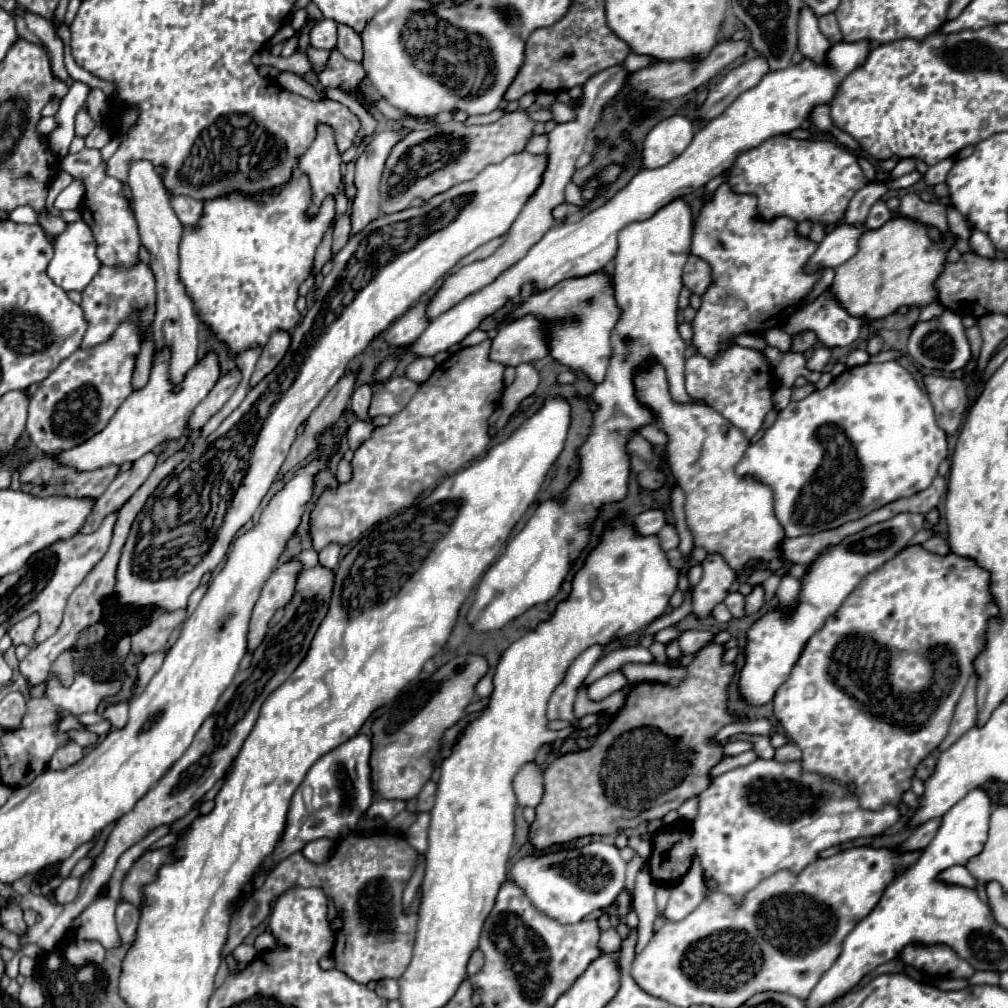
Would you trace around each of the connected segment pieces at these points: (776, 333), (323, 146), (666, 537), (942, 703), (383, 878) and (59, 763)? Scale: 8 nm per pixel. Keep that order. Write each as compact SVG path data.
M773 328L773 330L769 330L769 332L767 332L763 338L767 340L767 344L769 344L769 346L775 346L775 348L779 348L781 352L787 352L787 350L791 348L791 336L789 336L787 332L779 330L779 328Z
M319 126L315 142L299 162L299 172L307 176L311 184L313 198L307 208L307 216L313 218L321 210L323 200L329 196L335 198L341 186L341 156L329 126Z
M665 524L657 536L659 536L659 540L661 540L661 548L663 548L663 550L677 548L677 544L679 544L677 530L675 530L675 526L671 526L671 524Z
M913 544L895 554L881 568L867 574L861 584L847 596L841 608L825 622L825 626L811 636L803 654L795 662L791 676L779 686L773 698L775 718L781 722L787 738L793 740L803 752L803 770L831 778L837 784L855 786L853 794L865 810L877 810L885 804L899 806L903 794L911 790L911 780L915 776L917 764L925 756L935 752L941 740L947 736L955 706L961 698L961 692L965 690L969 676L973 674L973 660L977 658L977 652L981 652L981 644L985 644L985 624L989 624L989 616L993 616L993 612L997 612L997 608L993 608L993 600L989 600L989 572L985 572L985 568L977 568L973 560L965 560L963 556L957 556L953 552L939 556L925 550L921 544Z
M385 830L369 836L351 832L337 842L333 856L323 864L313 864L301 852L295 852L277 864L273 872L269 872L265 884L257 888L243 908L233 916L223 958L269 916L273 902L281 894L295 886L315 886L335 900L335 906L341 910L345 922L335 938L335 968L359 984L379 982L383 978L399 978L413 956L417 918L407 918L401 912L401 894L417 868L417 858L417 850L411 848L403 836Z
M67 740L65 744L61 744L61 748L57 748L57 752L53 754L51 762L49 762L49 768L65 768L69 764L75 764L77 760L83 758L83 748L71 740Z

